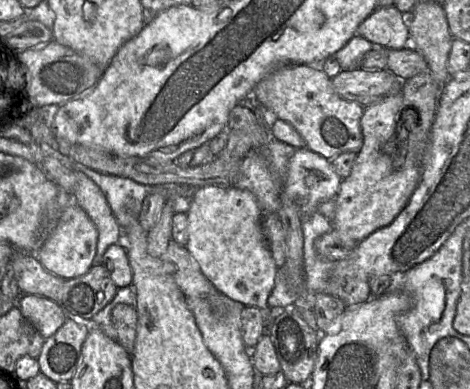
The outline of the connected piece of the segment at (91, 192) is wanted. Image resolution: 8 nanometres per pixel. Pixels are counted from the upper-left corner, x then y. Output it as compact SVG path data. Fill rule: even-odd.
M75 172L77 182L73 192L73 202L81 207L97 229L96 254L92 266L102 265L106 249L118 243L123 230L118 224L104 193L100 187L82 172Z

